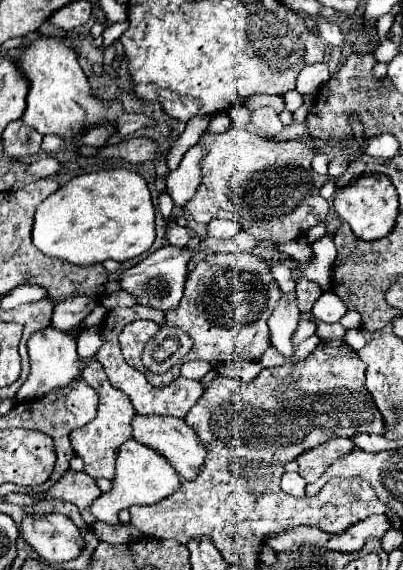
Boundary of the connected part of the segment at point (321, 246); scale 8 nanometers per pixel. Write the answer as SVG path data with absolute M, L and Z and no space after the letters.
M326 234L318 238L310 248L312 258L308 262L296 262L296 266L306 280L318 284L322 290L328 290L332 286L332 268L336 260L336 246L332 236Z

